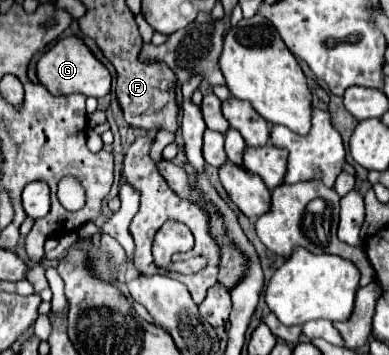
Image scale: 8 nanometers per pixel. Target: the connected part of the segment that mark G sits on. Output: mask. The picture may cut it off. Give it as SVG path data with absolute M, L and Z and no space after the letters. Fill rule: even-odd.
M71 35L61 41L57 41L55 47L51 47L37 63L37 77L53 95L93 95L93 97L105 97L111 89L111 73L109 69L91 53L91 49L85 45L83 39Z

